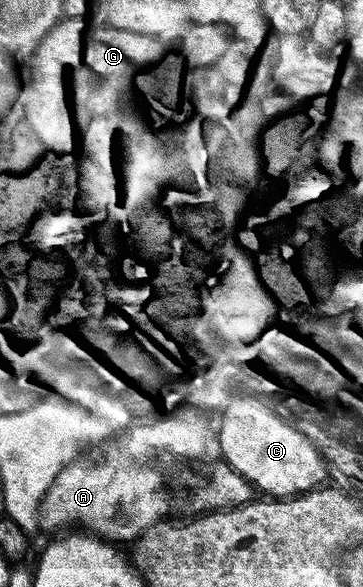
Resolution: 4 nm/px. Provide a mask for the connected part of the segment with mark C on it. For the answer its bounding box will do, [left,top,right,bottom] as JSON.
[220,395,328,499]

